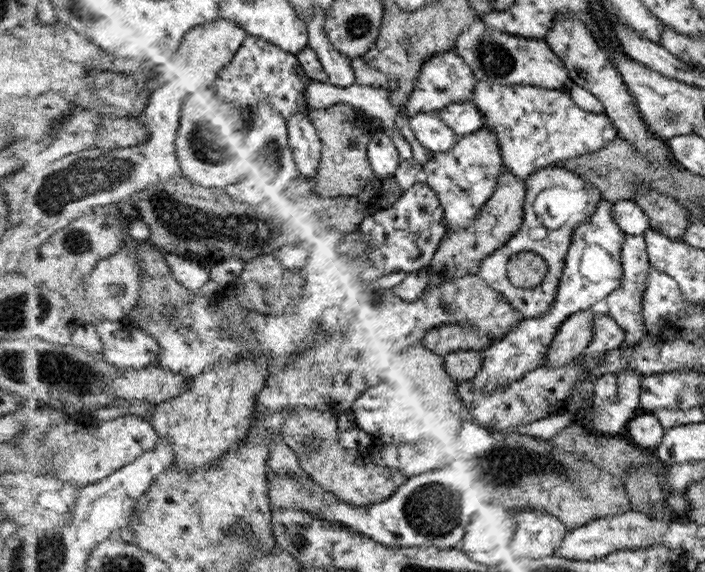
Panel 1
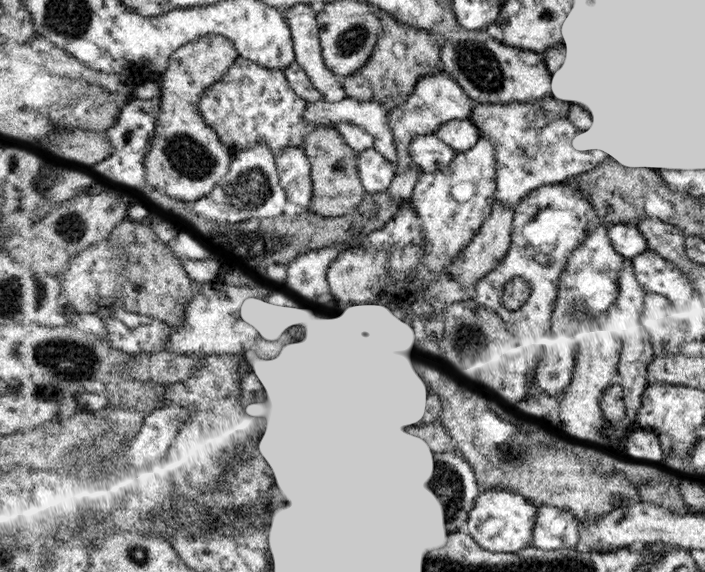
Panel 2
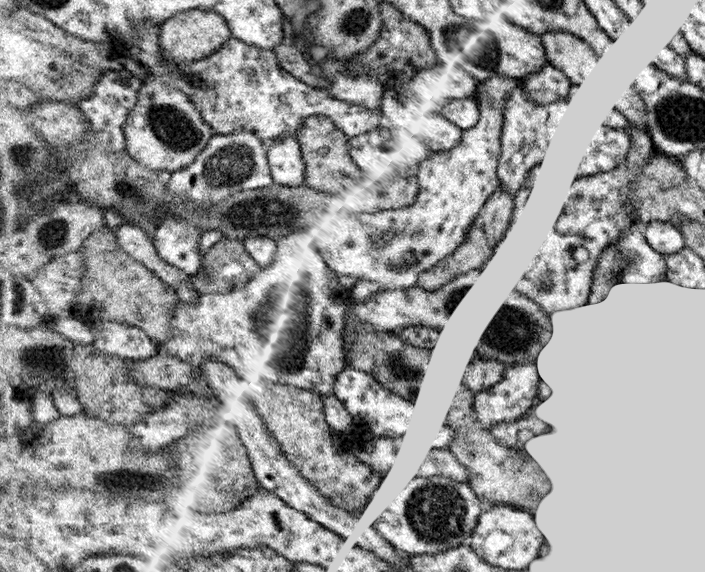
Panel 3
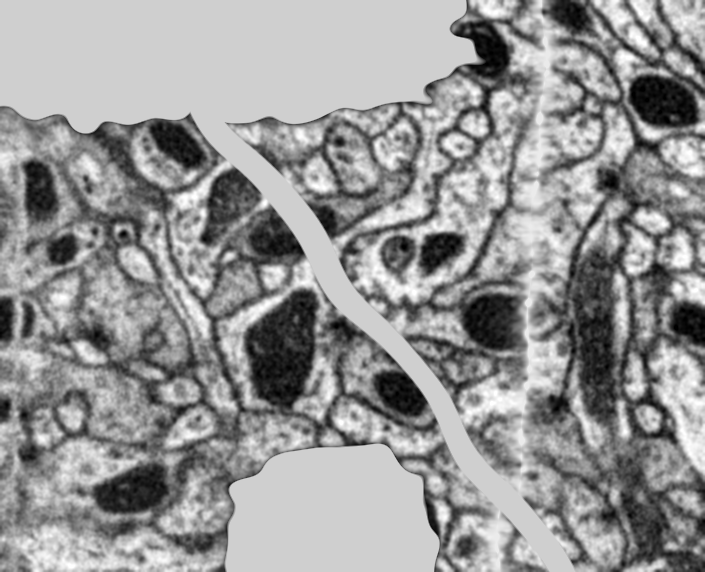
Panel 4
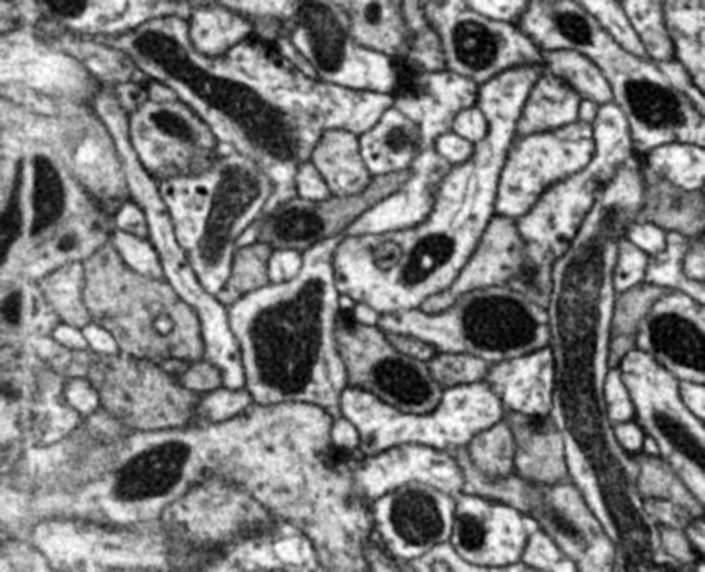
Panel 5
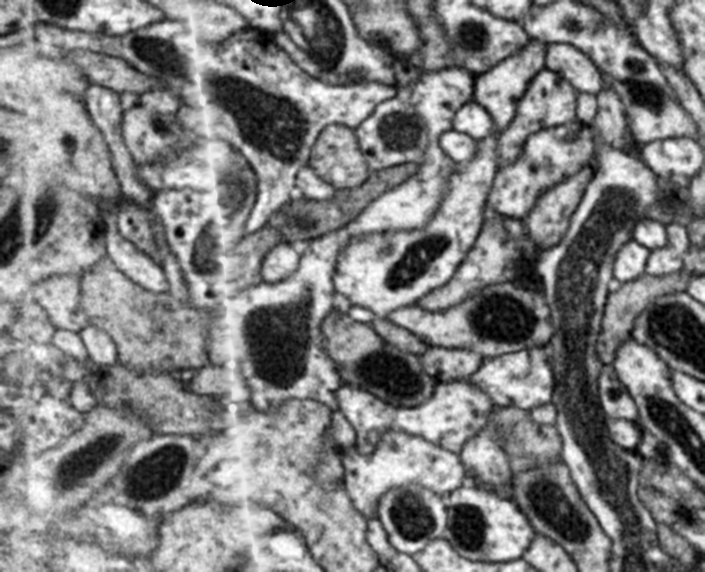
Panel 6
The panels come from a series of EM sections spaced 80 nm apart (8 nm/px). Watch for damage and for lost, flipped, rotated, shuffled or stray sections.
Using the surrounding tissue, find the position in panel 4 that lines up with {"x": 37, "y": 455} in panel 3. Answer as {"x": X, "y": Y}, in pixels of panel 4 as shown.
{"x": 38, "y": 473}

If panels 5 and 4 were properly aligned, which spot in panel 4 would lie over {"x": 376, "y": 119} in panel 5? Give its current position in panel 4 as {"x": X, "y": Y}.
{"x": 385, "y": 118}

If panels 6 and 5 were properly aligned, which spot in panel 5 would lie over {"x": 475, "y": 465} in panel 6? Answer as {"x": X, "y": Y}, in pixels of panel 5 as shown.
{"x": 476, "y": 471}

